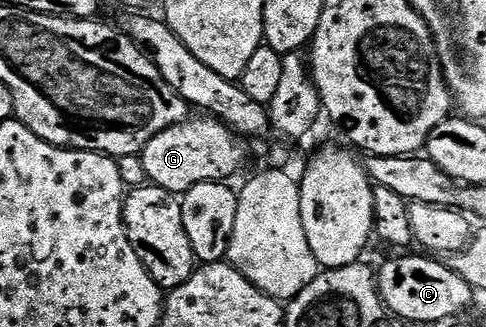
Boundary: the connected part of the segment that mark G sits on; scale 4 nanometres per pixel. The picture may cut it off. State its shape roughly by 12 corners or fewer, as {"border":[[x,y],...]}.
{"border":[[211,116],[145,144],[148,182],[183,196],[240,170],[244,146]]}

